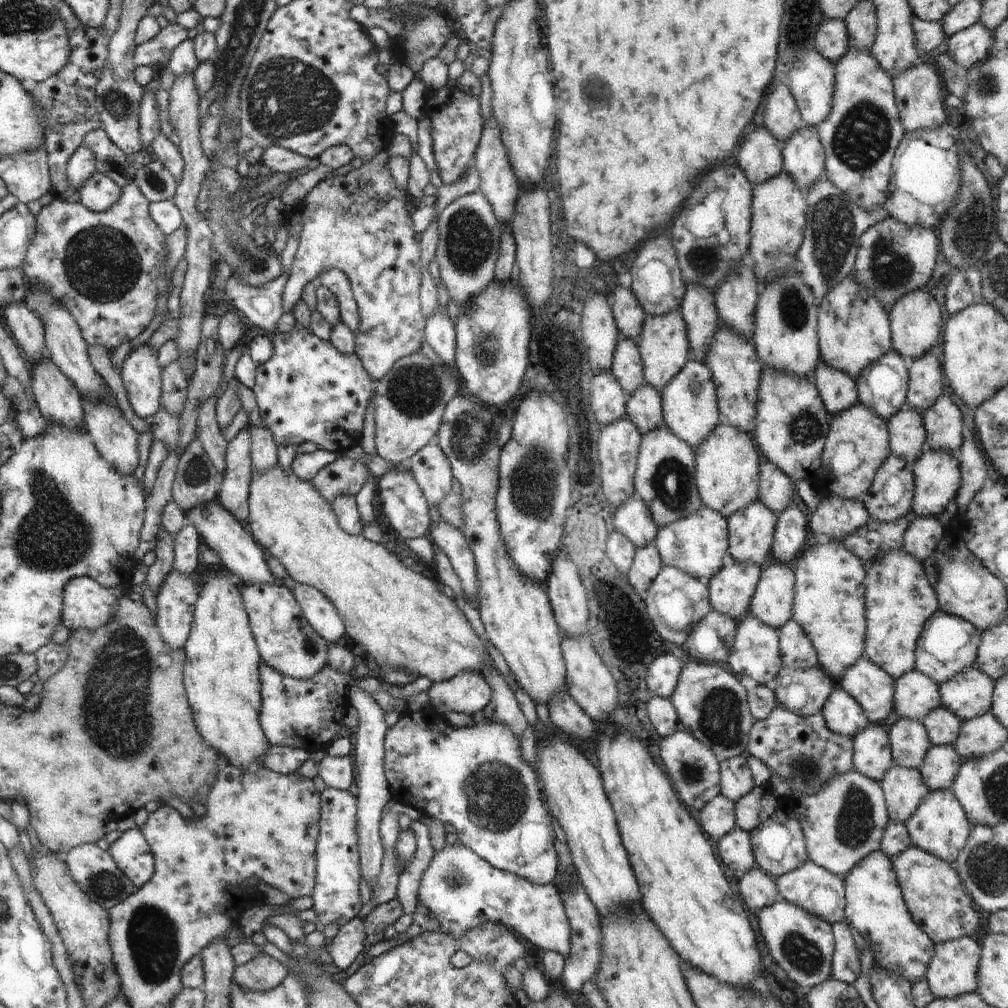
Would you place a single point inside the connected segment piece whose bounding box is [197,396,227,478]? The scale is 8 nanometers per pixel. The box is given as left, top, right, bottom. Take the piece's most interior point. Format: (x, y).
(213, 442)

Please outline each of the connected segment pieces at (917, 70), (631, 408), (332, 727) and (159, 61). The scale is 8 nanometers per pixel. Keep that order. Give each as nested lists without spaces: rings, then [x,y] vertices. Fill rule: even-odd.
[[[923,63],[914,65],[910,70],[892,80],[899,119],[906,132],[938,129],[946,124],[948,116],[942,102],[942,92],[945,88],[940,86],[943,80],[936,65]]]
[[[648,384],[642,385],[628,396],[626,418],[639,430],[641,435],[664,424],[661,394]]]
[[[264,661],[259,666],[261,686],[261,709],[259,721],[271,745],[292,747],[315,752],[318,749],[327,749],[336,739],[348,739],[351,734],[349,727],[344,723],[344,717],[350,707],[348,694],[350,685],[355,681],[353,673],[341,673],[332,668],[327,662],[314,676],[298,680],[270,668]]]
[[[169,23],[165,28],[160,28],[152,40],[136,46],[133,56],[135,66],[151,66],[156,69],[166,66],[171,52],[186,39],[188,30],[178,23]]]

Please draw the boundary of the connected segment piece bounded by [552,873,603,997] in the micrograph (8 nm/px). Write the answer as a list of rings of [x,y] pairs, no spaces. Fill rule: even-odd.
[[[558,873],[552,884],[559,890],[571,928],[571,951],[564,965],[560,985],[571,997],[576,997],[581,992],[582,982],[592,978],[592,974],[597,971],[600,964],[601,950],[603,949],[600,938],[600,916],[576,873],[571,877],[563,877]]]

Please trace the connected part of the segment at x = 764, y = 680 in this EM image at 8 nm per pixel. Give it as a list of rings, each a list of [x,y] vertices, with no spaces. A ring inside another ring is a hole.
[[[746,614],[738,622],[735,641],[731,646],[727,662],[727,667],[732,668],[734,674],[750,676],[759,685],[768,684],[779,675],[784,666],[779,649],[779,633],[773,628],[762,624],[754,615]]]

